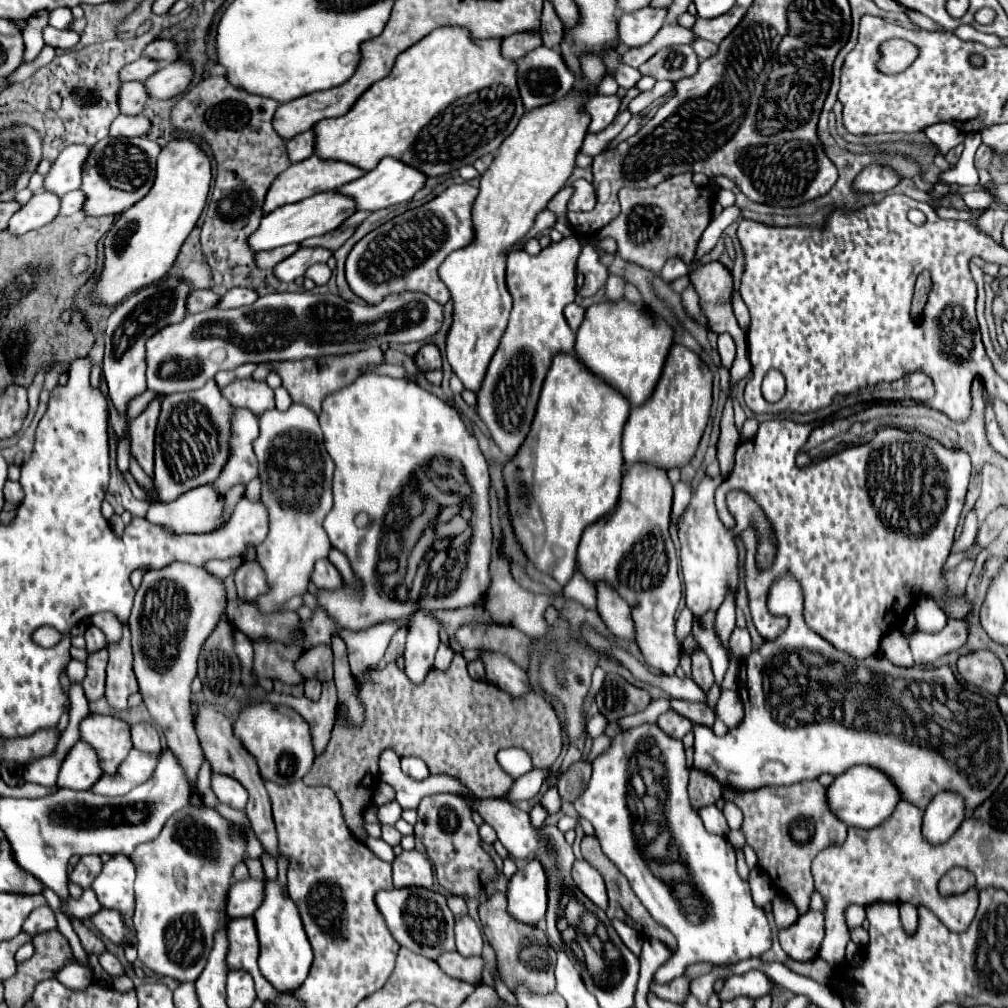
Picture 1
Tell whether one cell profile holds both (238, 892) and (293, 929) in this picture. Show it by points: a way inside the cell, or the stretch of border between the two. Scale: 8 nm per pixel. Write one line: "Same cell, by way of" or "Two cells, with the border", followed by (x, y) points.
Two cells, with the border (253, 916), (257, 912), (257, 909), (259, 909), (259, 907), (263, 904), (265, 898), (266, 880)

